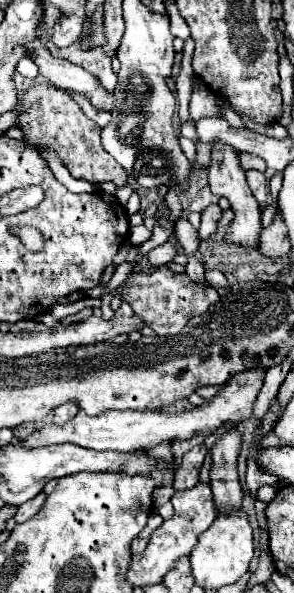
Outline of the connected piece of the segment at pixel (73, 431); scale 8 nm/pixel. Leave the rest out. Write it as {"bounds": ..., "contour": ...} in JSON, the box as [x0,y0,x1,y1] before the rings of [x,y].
{"bounds":[21,370,265,452],"contour":[[[245,370],[235,374],[229,384],[209,402],[195,410],[187,412],[165,412],[165,410],[107,410],[99,416],[89,416],[83,410],[79,410],[67,424],[57,426],[53,422],[43,424],[39,430],[35,430],[31,436],[27,436],[21,444],[25,448],[39,448],[39,446],[51,446],[51,444],[75,444],[91,450],[117,450],[117,452],[131,452],[131,450],[145,450],[161,442],[177,442],[191,438],[195,434],[211,434],[221,424],[227,422],[241,422],[251,416],[251,404],[255,402],[255,396],[261,390],[265,370]]]}

